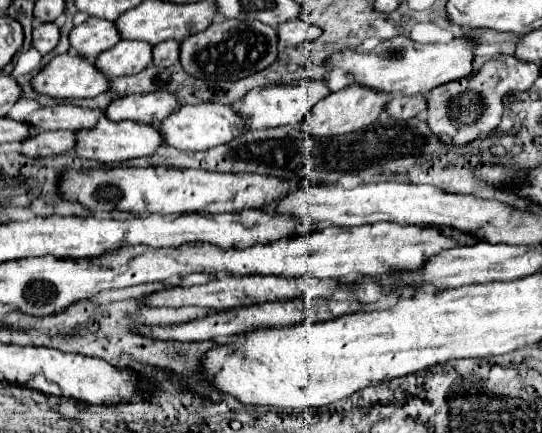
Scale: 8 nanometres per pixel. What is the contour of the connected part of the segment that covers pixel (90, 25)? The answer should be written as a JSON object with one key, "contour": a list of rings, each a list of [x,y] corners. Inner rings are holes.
{"contour":[[[88,18],[80,26],[74,26],[68,34],[70,46],[88,62],[92,62],[106,48],[118,44],[118,32],[114,32],[114,22]]]}

